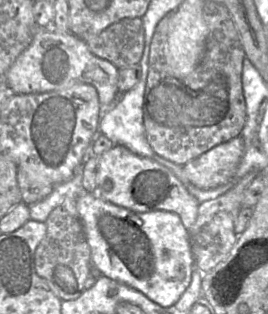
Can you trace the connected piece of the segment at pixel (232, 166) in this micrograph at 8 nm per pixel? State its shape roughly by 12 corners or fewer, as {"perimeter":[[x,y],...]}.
{"perimeter":[[242,136],[183,165],[188,185],[227,183],[244,154]]}

